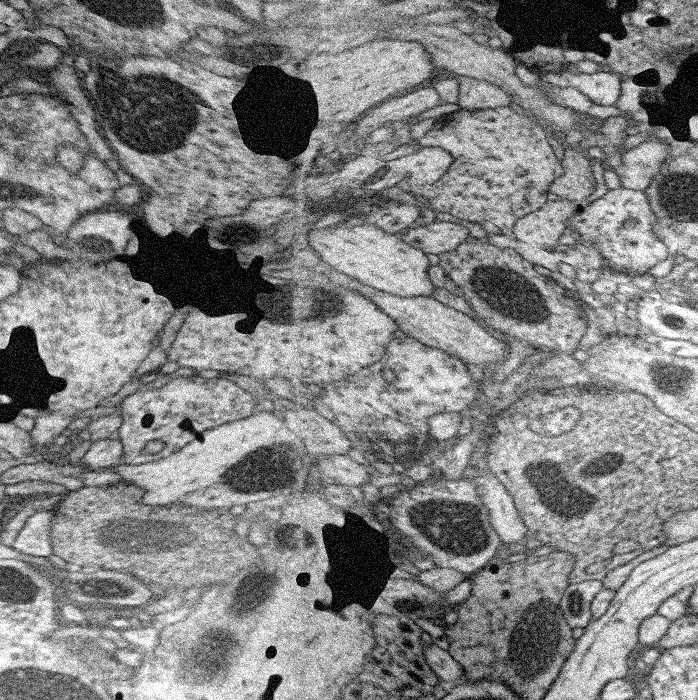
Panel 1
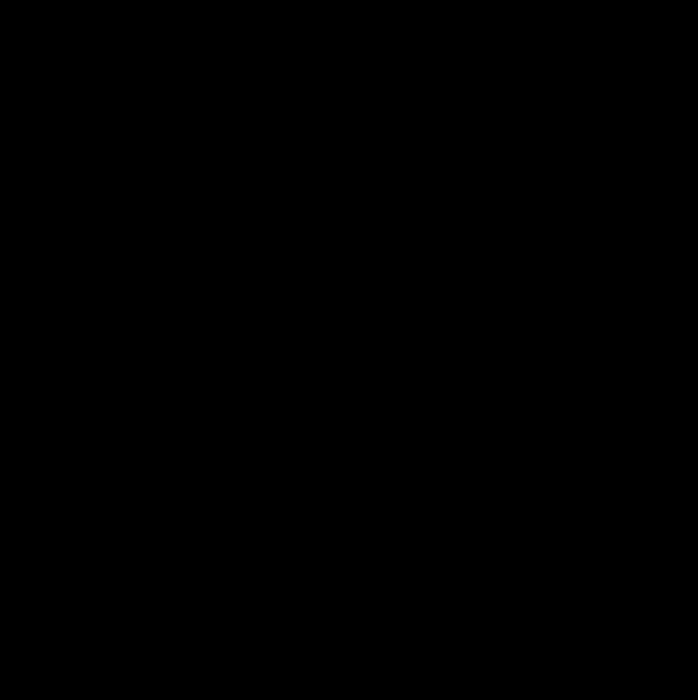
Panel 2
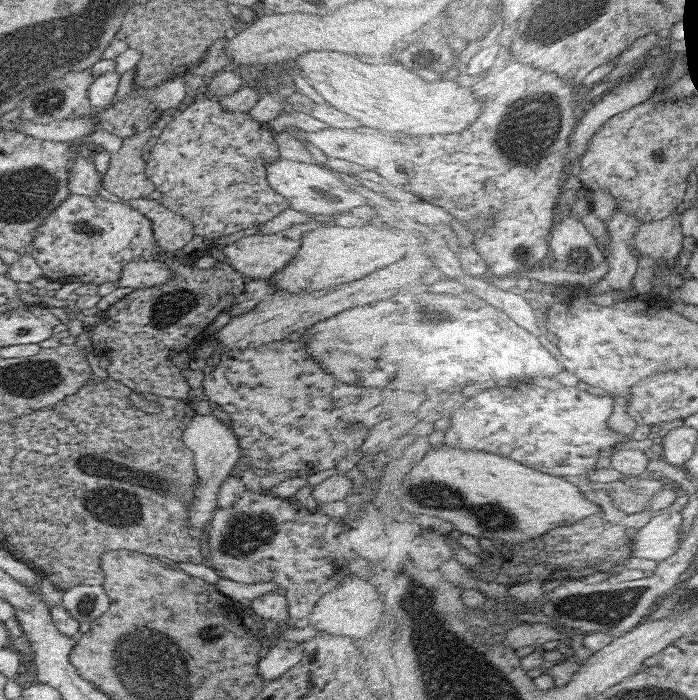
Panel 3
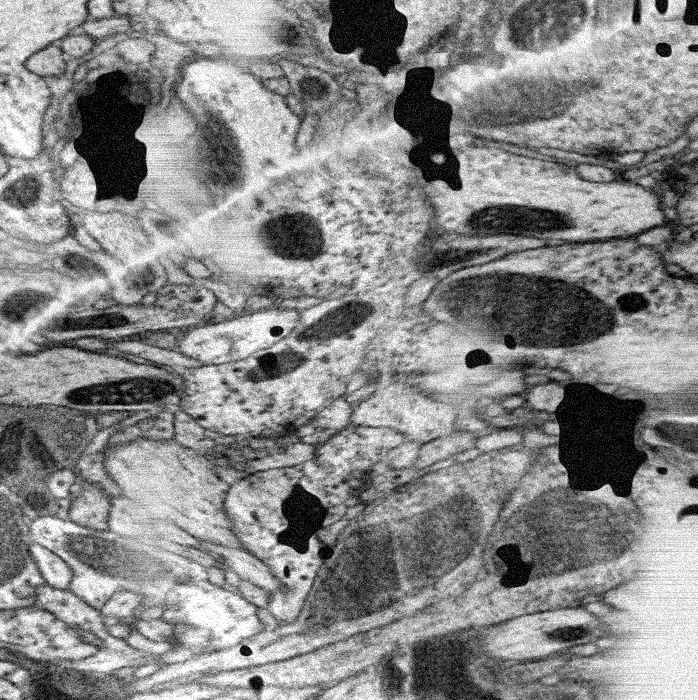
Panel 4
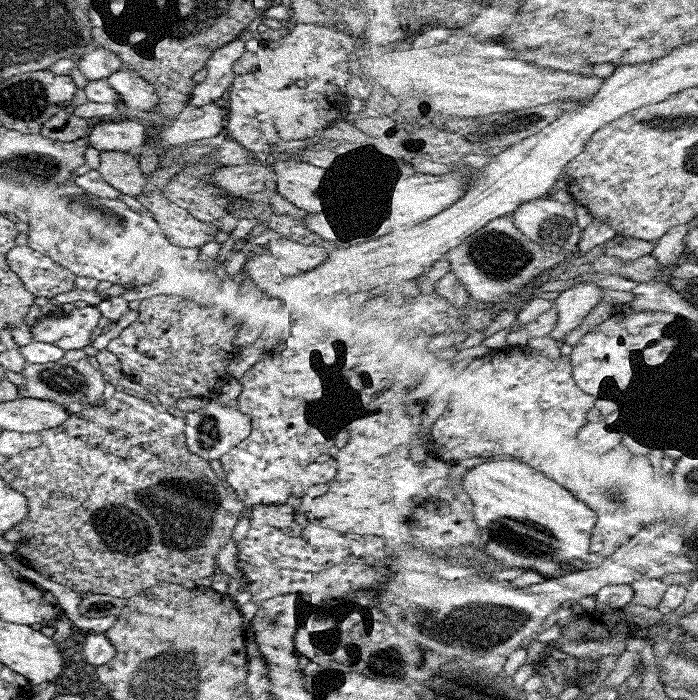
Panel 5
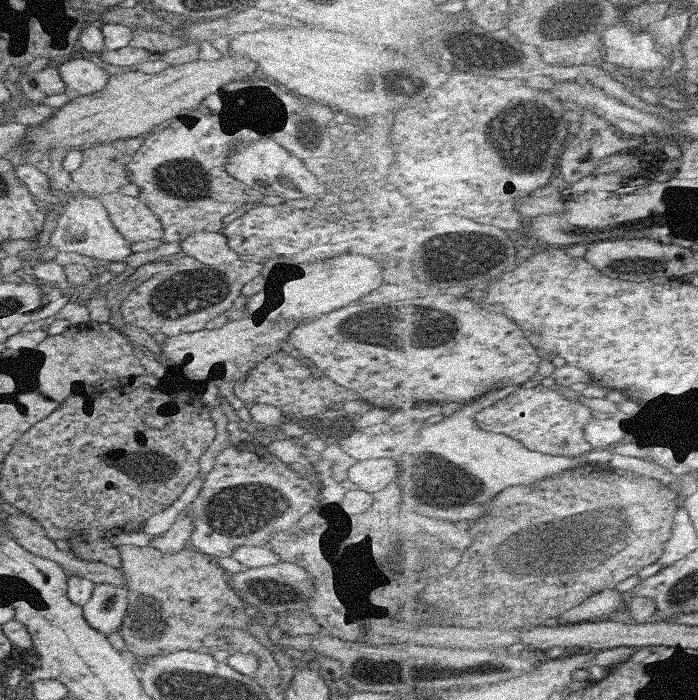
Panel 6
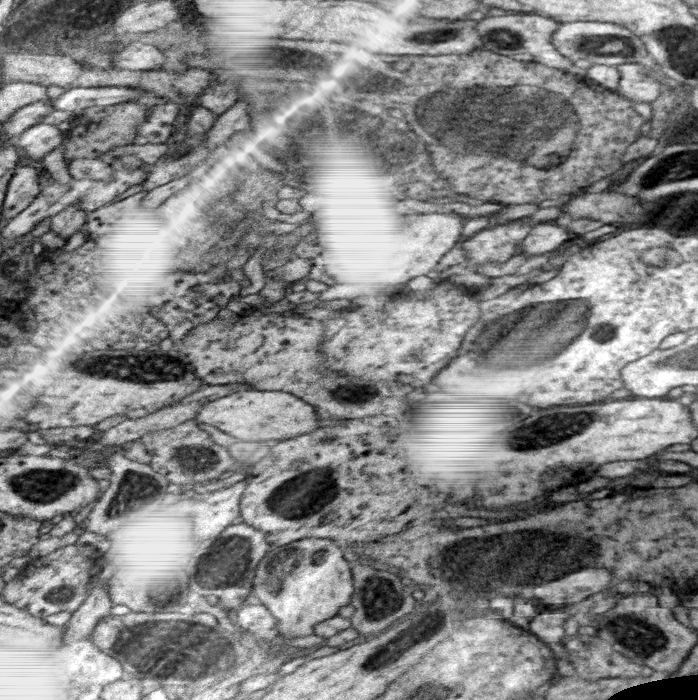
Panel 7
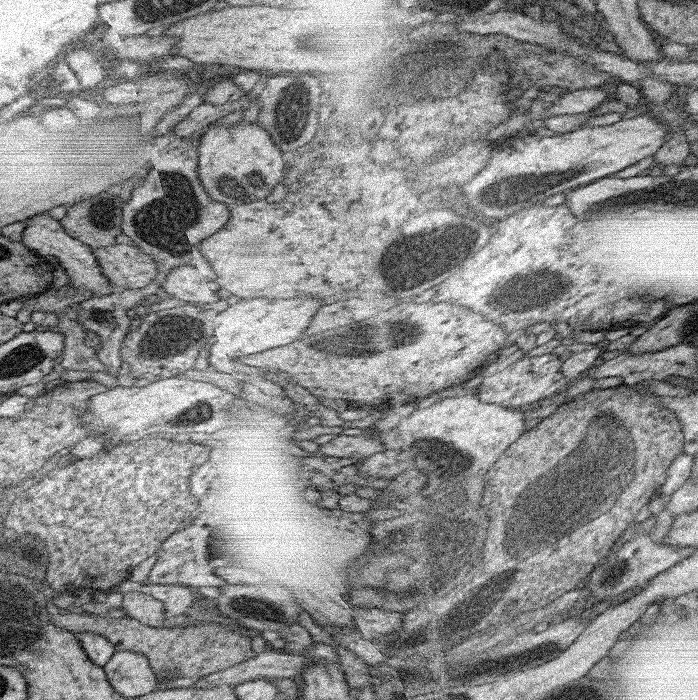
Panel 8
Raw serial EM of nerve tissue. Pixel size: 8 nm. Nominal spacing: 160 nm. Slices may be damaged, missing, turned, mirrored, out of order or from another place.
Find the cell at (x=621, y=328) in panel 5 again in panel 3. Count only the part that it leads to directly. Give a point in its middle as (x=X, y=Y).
(x=675, y=396)

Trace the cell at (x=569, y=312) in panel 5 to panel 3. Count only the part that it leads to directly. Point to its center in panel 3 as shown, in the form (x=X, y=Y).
(x=621, y=261)

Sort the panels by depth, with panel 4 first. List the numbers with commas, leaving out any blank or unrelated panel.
4, 7, 8, 6, 1, 3, 5

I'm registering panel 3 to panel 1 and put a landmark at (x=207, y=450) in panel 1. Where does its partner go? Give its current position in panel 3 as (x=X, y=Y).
(x=497, y=466)

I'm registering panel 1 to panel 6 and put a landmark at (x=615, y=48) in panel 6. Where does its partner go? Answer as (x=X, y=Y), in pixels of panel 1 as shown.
(x=59, y=4)

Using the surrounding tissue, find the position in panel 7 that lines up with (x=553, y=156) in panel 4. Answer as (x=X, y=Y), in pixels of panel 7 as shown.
(x=581, y=493)

